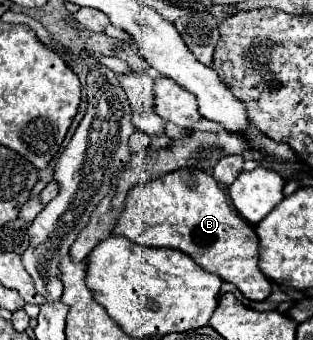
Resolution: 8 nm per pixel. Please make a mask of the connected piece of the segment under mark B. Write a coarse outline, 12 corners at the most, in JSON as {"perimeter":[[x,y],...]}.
{"perimeter":[[178,169],[136,185],[114,233],[180,249],[264,301],[254,227],[216,179]]}

